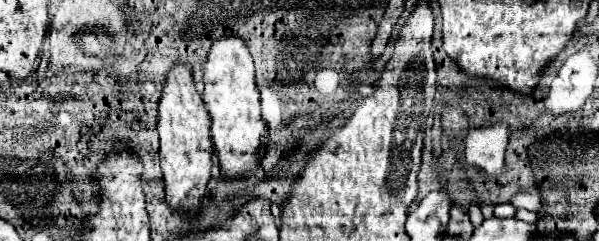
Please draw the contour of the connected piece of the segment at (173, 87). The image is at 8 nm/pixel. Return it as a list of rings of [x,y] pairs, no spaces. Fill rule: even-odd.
[[[176,64],[162,82],[162,98],[158,102],[158,132],[160,132],[160,166],[166,182],[166,202],[196,210],[206,192],[212,168],[212,140],[210,118],[200,94],[194,88],[192,70]]]

